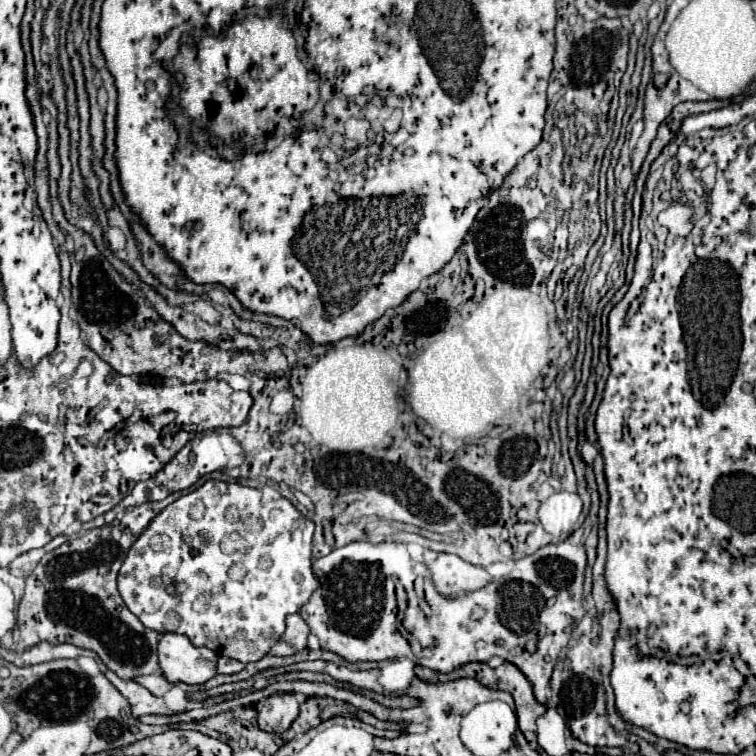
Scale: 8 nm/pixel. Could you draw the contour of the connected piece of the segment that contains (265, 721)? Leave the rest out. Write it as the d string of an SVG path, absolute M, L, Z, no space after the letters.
M278 692L256 704L258 726L264 732L282 734L298 718L298 700L290 692Z

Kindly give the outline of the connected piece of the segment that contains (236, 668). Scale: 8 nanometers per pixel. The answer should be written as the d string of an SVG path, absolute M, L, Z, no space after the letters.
M224 656L218 660L218 672L220 672L220 674L236 674L236 672L240 672L240 670L244 670L244 664L238 662L238 660L224 658Z

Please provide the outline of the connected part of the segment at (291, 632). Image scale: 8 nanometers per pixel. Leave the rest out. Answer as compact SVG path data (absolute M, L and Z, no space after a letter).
M292 614L286 618L286 632L280 636L280 640L272 646L272 656L292 656L306 648L306 638L310 634L308 624L302 620L300 614Z

